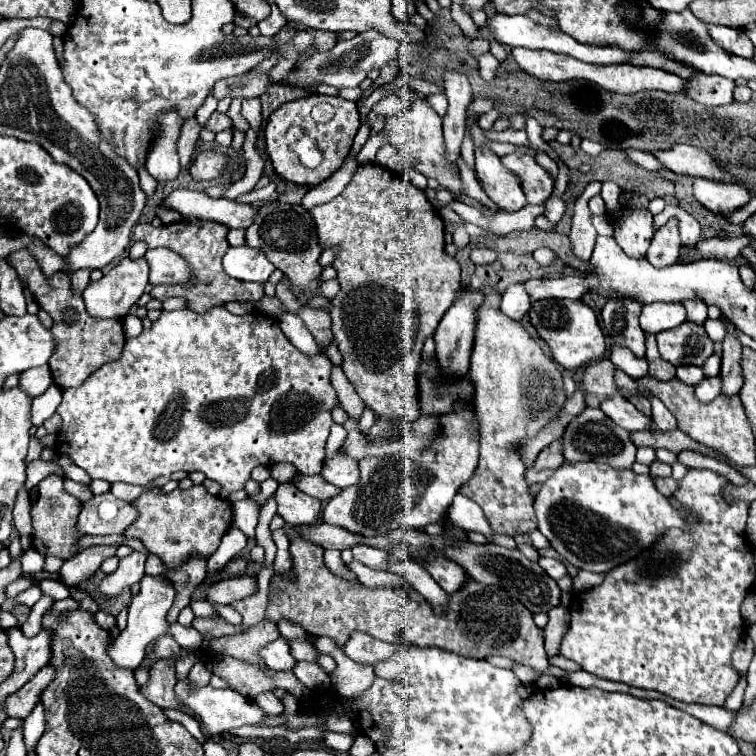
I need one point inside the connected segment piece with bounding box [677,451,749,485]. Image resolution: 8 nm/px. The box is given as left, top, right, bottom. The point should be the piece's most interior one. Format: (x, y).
(692, 459)

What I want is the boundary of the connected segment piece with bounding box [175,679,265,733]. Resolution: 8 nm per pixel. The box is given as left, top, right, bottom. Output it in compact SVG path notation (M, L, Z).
M185 679L185 681L175 683L175 693L177 693L179 701L183 705L187 705L189 709L193 709L201 717L201 723L213 733L223 733L225 729L233 729L233 727L241 727L241 725L261 725L265 719L263 709L257 707L253 699L247 699L247 697L235 693L233 689L213 689L211 685L201 687L201 689L191 689L189 681Z

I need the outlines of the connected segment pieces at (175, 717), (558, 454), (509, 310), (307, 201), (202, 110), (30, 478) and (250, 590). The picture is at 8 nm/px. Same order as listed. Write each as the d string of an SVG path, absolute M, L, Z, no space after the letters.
M163 709L163 712L169 719L181 723L201 745L205 743L206 738L202 734L198 722L192 717L175 709Z
M559 439L555 443L549 443L549 447L545 447L537 461L535 461L535 469L537 471L543 471L543 469L557 469L561 463L563 463L563 443L559 443Z
M521 283L509 285L507 291L503 293L503 301L501 301L501 311L511 317L513 321L521 321L531 309L531 299L525 291L525 287Z
M349 155L345 159L345 163L341 165L341 169L331 179L323 181L319 187L313 187L311 191L305 193L303 207L311 209L311 207L315 207L319 203L327 203L327 201L335 199L343 191L343 187L347 187L347 183L351 181L351 175L355 173L355 169L357 169L357 157Z
M208 95L202 106L197 110L195 117L202 129L205 128L205 123L207 123L211 114L217 109L217 103L218 100L215 97Z
M43 459L31 461L27 465L27 489L33 489L39 481L43 481L47 475L53 475L53 473L65 479L63 469L55 461L43 461Z
M241 575L217 581L207 587L205 599L211 603L235 603L257 593L257 575Z

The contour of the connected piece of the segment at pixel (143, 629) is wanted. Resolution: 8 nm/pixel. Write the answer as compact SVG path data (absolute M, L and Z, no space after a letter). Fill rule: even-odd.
M145 575L141 579L141 591L139 591L139 595L133 597L133 601L129 605L127 627L115 637L115 643L109 649L109 657L113 659L115 665L127 667L127 669L137 669L141 665L141 661L143 661L145 647L151 641L155 641L157 637L163 637L163 635L171 635L181 647L193 647L193 649L201 647L203 637L195 627L185 627L185 625L181 625L177 621L175 623L167 621L167 613L169 613L169 609L173 605L173 599L175 599L173 585L167 585L161 577Z

